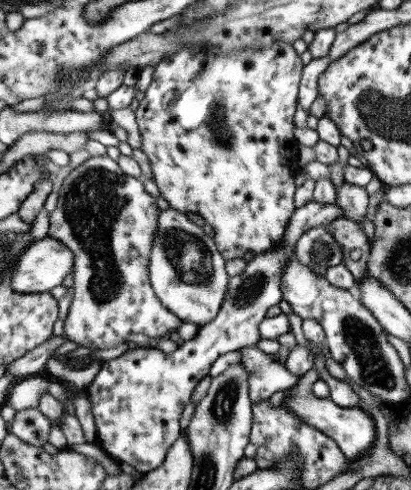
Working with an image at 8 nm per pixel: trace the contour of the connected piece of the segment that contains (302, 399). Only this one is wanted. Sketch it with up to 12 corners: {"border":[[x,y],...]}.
{"border":[[306,371],[279,406],[330,437],[349,463],[369,453],[368,413],[317,398]]}

